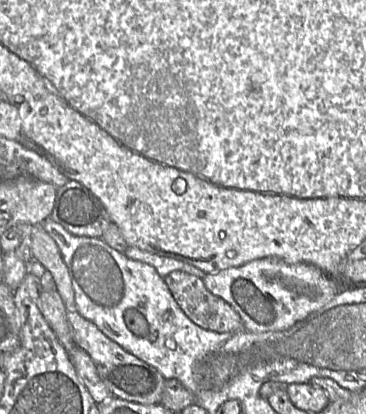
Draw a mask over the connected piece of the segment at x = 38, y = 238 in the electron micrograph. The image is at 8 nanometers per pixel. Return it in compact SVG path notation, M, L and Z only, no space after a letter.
M33 225L30 249L33 260L39 261L53 275L56 291L61 296L66 310L68 312L76 311L77 306L70 273L58 246L42 225Z

